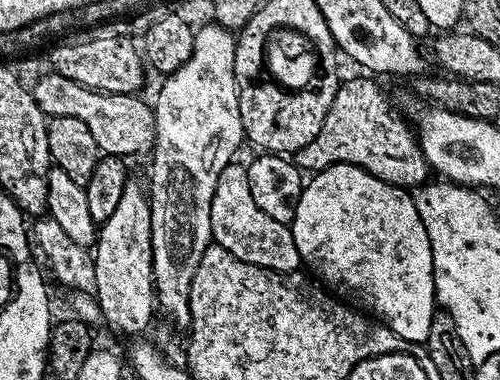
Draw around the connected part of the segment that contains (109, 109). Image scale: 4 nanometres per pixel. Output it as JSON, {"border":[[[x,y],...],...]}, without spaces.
{"border":[[[53,70],[47,76],[39,78],[32,84],[34,100],[47,117],[63,116],[64,118],[80,118],[88,130],[92,130],[92,138],[96,138],[99,153],[119,158],[131,158],[141,152],[149,153],[154,146],[154,110],[149,103],[145,104],[138,94],[112,94],[97,92],[91,88],[80,86],[80,82],[72,82],[72,78],[64,78]]]}

